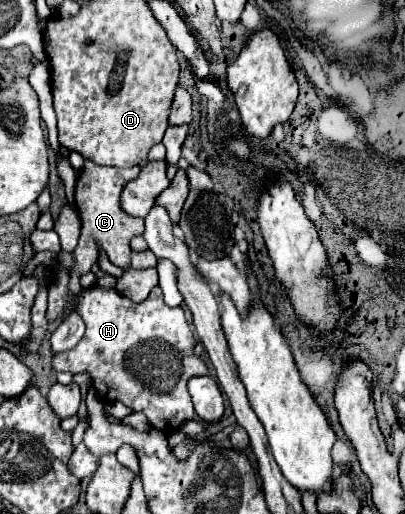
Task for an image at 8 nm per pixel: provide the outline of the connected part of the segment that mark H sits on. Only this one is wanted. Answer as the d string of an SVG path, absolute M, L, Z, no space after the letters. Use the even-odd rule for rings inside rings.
M56 264L56 278L48 292L46 318L56 320L72 306L80 312L86 324L84 338L76 348L54 356L56 372L92 372L94 388L102 402L120 400L122 404L142 412L152 428L176 430L180 424L194 418L194 408L186 382L192 376L208 374L204 360L194 356L194 336L186 322L184 310L170 308L164 302L160 286L150 296L136 304L112 288L92 288L80 296L68 294L68 274Z

